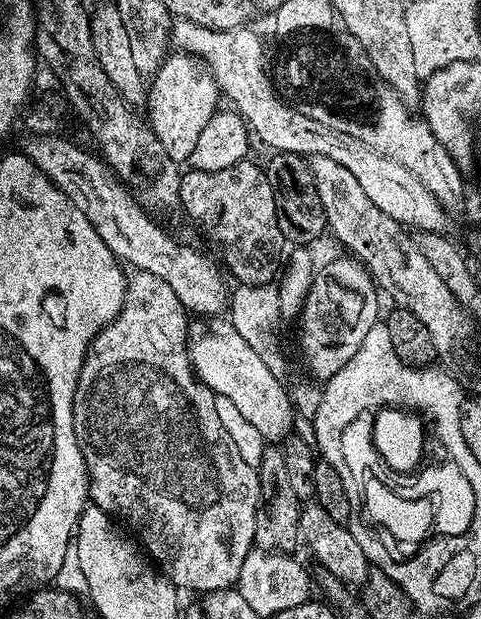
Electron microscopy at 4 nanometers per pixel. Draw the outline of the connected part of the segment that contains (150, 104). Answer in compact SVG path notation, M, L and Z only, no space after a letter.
M177 51L166 56L156 73L152 74L147 85L147 124L159 143L163 143L163 151L167 151L173 161L188 162L203 127L207 126L213 113L218 112L217 101L219 102L219 90L215 79L199 67L196 57L188 53Z

